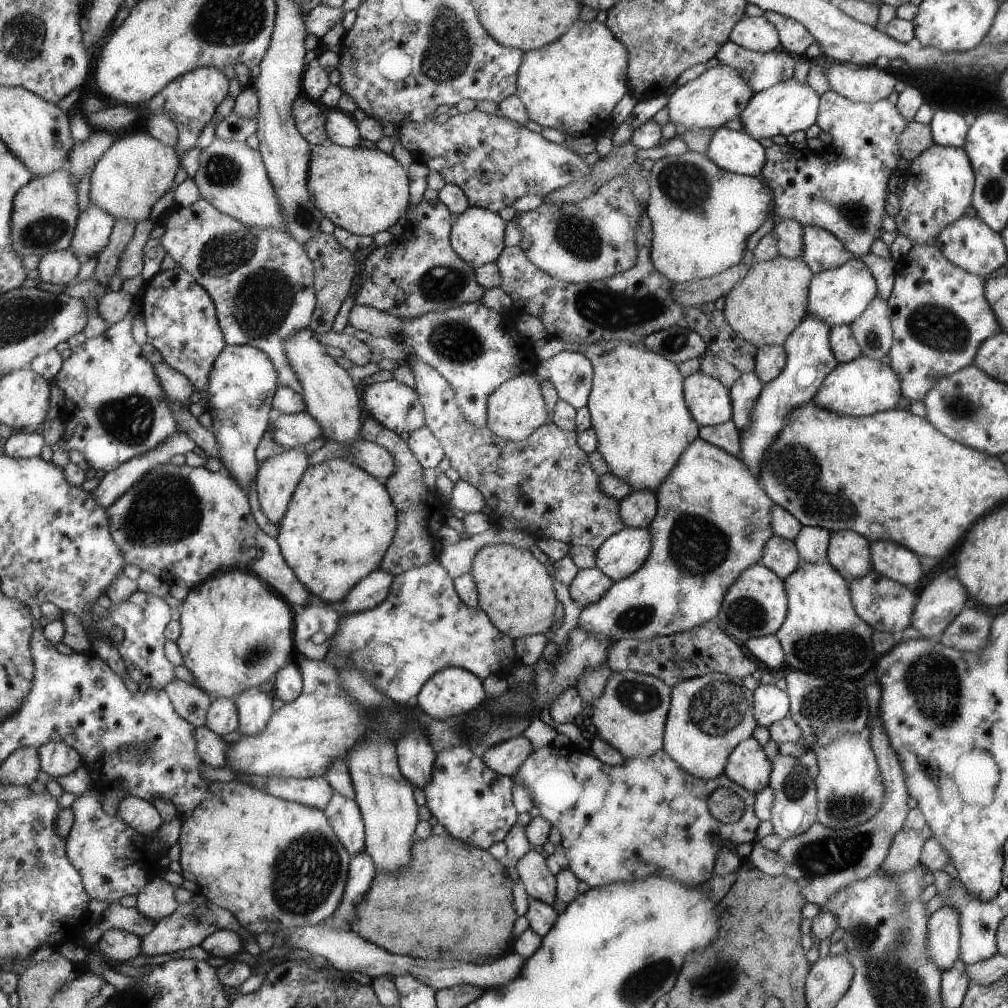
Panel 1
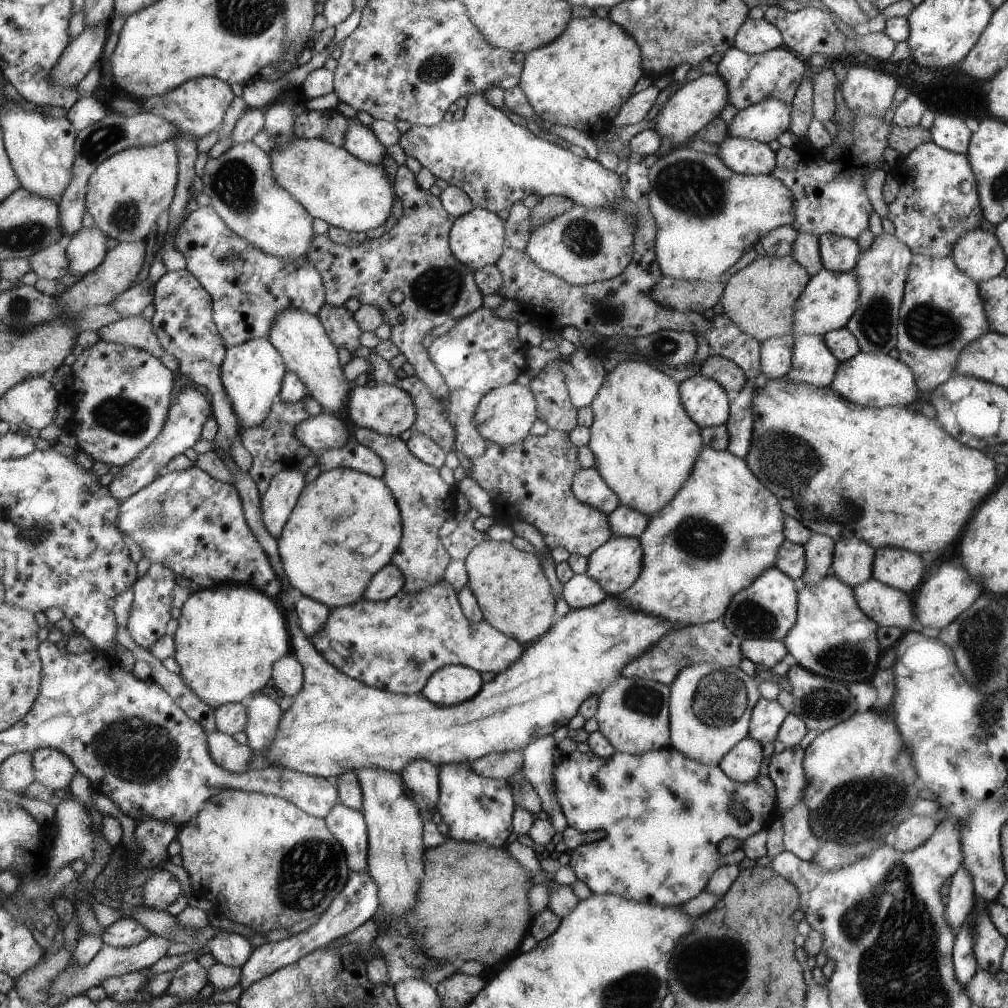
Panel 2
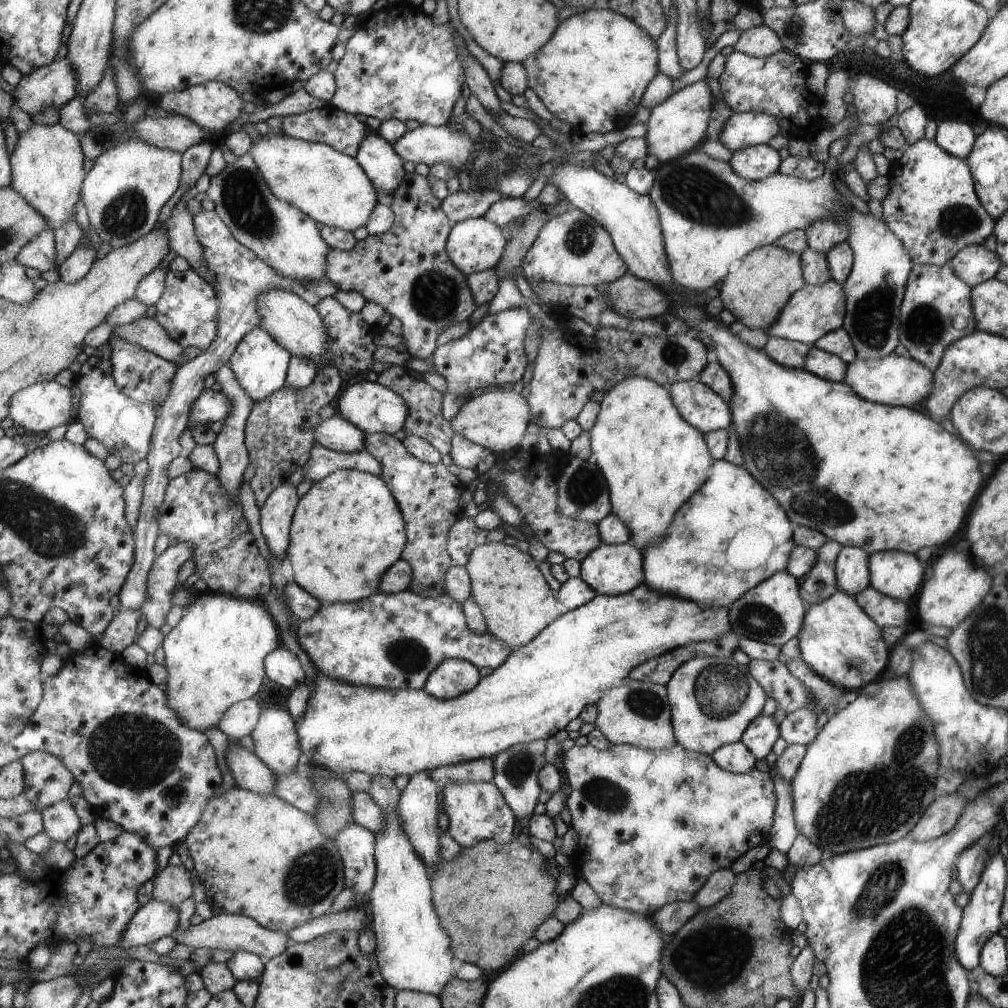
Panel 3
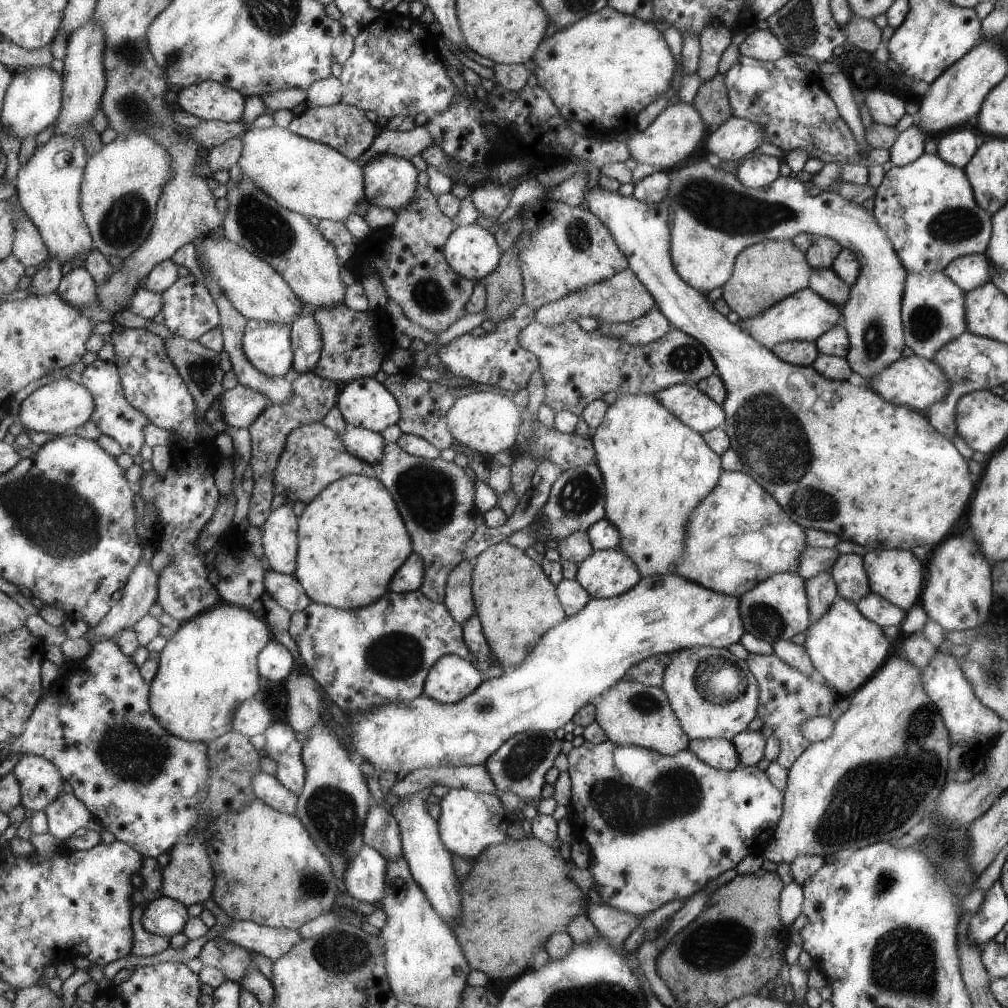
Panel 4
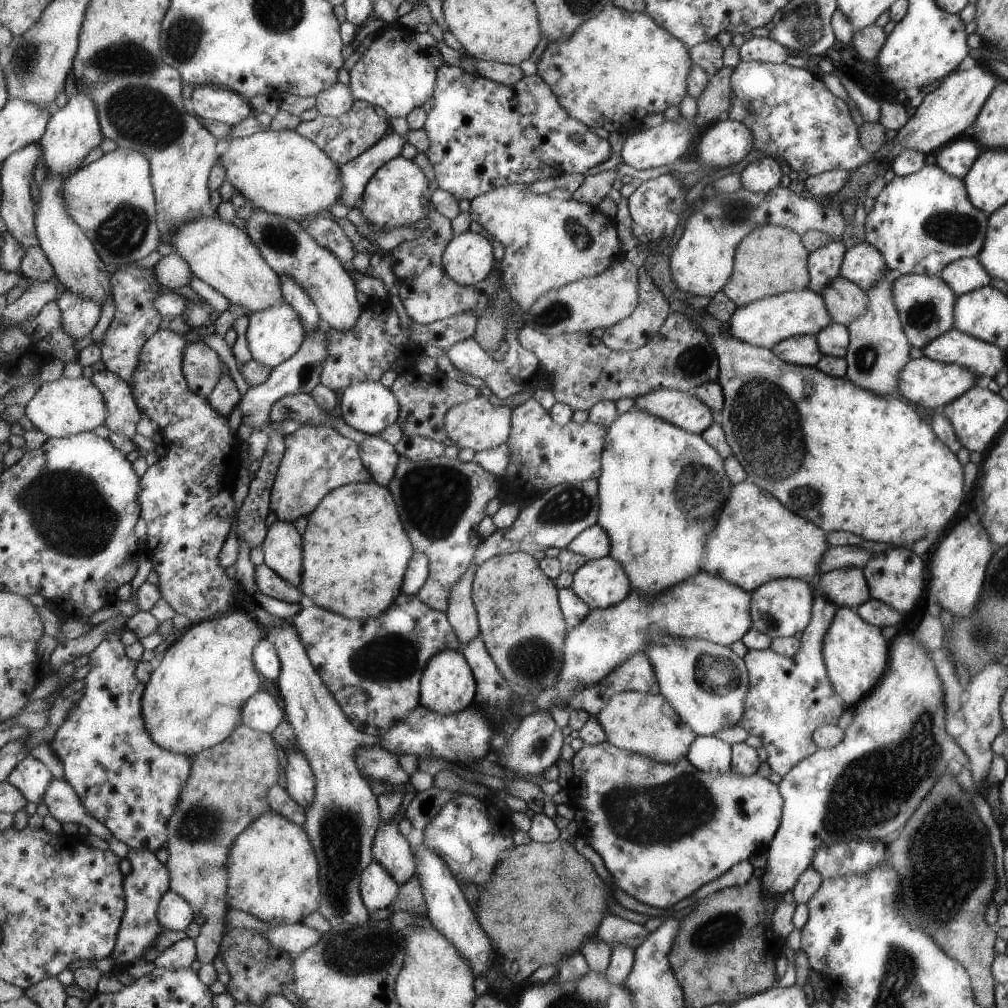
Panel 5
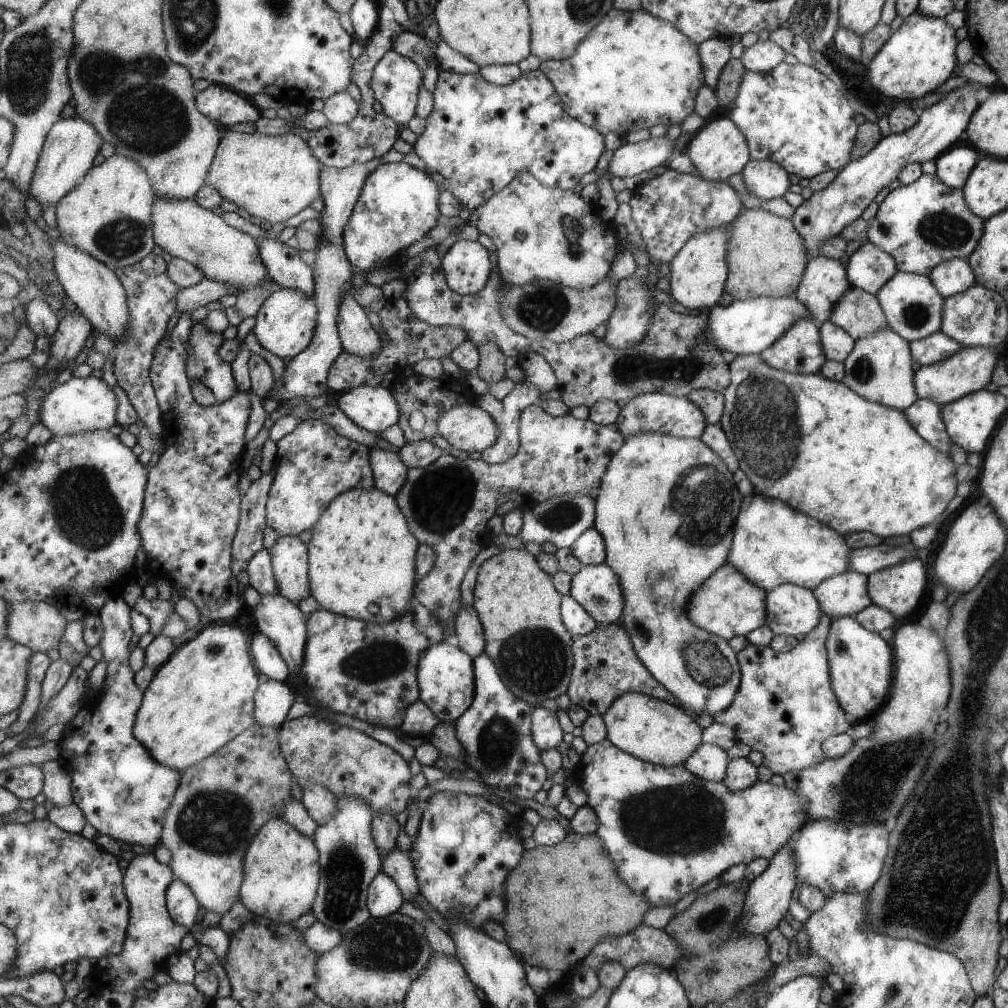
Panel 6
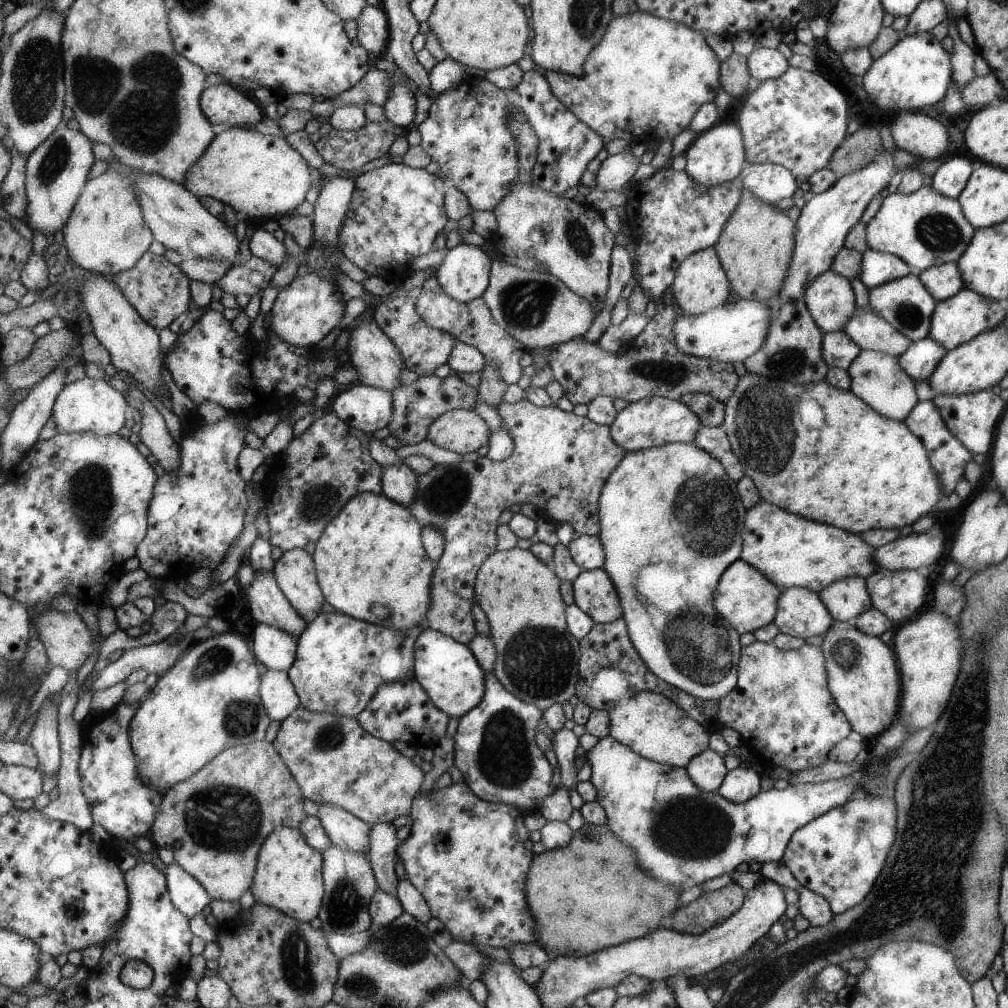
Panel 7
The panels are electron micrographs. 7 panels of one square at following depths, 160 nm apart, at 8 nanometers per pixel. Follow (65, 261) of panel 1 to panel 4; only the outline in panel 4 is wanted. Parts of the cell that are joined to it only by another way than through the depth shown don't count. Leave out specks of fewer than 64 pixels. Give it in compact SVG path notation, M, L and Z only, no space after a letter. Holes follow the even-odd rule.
M23 213L16 218L16 233L13 253L27 268L37 268L45 259L51 258L50 250L33 219Z

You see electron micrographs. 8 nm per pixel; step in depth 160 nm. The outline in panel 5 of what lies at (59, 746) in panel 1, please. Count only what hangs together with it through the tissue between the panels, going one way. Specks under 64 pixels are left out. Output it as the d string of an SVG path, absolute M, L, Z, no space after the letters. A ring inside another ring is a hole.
M29 755L17 765L9 775L8 781L19 788L29 802L39 804L44 800L53 779L51 770L41 760Z

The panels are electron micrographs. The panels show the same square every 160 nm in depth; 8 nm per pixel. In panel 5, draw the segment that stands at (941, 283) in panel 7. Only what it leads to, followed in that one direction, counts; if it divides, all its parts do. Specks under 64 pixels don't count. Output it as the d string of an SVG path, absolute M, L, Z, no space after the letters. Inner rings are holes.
M963 257L950 262L937 276L944 279L957 296L990 284L990 276L975 257Z

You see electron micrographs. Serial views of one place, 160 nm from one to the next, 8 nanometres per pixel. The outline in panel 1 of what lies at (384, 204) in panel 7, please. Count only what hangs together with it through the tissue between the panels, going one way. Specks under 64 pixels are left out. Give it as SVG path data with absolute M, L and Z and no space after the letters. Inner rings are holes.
M323 107L327 116L326 129L329 142L340 144L344 147L361 146L360 124L352 114L341 111L339 107Z

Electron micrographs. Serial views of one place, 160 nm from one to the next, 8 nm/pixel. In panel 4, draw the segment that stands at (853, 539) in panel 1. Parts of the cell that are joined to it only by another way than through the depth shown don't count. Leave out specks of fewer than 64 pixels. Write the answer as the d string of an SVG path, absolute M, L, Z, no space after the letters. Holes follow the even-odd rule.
M841 553L829 571L841 598L856 603L871 592L861 555Z

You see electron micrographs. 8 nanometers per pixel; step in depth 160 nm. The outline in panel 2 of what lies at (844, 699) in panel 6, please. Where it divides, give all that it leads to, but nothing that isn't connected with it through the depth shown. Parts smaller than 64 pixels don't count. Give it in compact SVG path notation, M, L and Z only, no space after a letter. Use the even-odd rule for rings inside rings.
M828 574L816 585L798 581L797 590L796 622L788 630L789 638L781 640L787 652L799 666L822 677L846 684L869 680L879 658L876 634L879 627L860 609L852 587Z

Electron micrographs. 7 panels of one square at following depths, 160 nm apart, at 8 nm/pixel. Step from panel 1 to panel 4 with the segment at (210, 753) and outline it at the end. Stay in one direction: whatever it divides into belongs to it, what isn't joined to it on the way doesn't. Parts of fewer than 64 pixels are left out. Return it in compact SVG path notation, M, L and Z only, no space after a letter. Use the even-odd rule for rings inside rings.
M260 771L254 777L253 786L258 798L275 810L290 815L296 814L300 795L289 790L289 787L286 787L276 776Z

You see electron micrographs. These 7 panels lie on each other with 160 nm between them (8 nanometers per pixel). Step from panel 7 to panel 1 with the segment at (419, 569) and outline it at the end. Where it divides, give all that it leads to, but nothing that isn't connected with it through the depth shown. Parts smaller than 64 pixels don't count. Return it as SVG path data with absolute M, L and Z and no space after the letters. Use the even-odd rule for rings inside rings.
M341 457L308 468L297 485L288 513L278 526L277 539L285 560L297 578L323 602L337 605L344 602L344 598L360 580L381 568L399 525L396 504L384 482L349 459Z

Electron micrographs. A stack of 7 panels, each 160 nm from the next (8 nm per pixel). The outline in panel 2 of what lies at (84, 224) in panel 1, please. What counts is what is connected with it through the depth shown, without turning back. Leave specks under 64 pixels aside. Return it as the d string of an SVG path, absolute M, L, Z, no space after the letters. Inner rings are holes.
M97 226L83 227L71 238L66 249L69 257L70 274L84 277L95 270L107 256L109 237Z

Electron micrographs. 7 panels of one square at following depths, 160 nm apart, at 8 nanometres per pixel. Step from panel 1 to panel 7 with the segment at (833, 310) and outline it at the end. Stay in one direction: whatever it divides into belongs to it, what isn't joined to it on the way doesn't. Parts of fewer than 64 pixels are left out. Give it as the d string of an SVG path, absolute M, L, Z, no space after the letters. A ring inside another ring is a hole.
M740 299L733 303L725 302L700 315L686 315L684 312L678 314L674 331L681 352L692 357L733 363L744 361L764 344L769 321L771 318L767 304Z

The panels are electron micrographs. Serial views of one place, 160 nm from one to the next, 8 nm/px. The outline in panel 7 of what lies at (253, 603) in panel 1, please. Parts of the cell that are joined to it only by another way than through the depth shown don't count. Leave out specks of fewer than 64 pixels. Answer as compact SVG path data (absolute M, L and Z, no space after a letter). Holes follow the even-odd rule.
M230 629L221 634L206 634L158 678L147 698L138 704L130 730L140 777L146 785L164 796L173 785L199 772L225 749L264 740L272 718L260 693L262 678L257 661L247 642Z

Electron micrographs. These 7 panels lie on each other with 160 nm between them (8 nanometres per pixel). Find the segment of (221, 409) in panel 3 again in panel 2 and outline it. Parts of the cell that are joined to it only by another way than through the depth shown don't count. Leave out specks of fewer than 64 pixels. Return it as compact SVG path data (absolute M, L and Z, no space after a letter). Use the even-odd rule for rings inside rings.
M195 386L185 387L176 394L172 401L168 421L160 436L128 465L120 468L114 479L108 485L112 493L121 501L137 494L141 489L149 486L160 474L160 470L171 462L177 454L183 454L187 448L193 448L194 444L201 439L201 430L209 418L214 417L214 403L209 404L205 394L201 394Z

